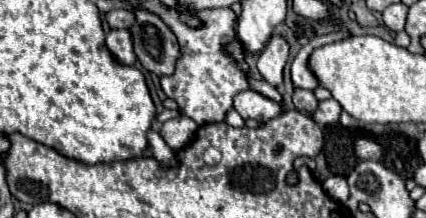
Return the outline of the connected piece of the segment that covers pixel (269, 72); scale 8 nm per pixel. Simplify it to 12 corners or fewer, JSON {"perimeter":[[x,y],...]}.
{"perimeter":[[273,36],[257,60],[265,82],[279,86],[289,56],[287,40]]}

